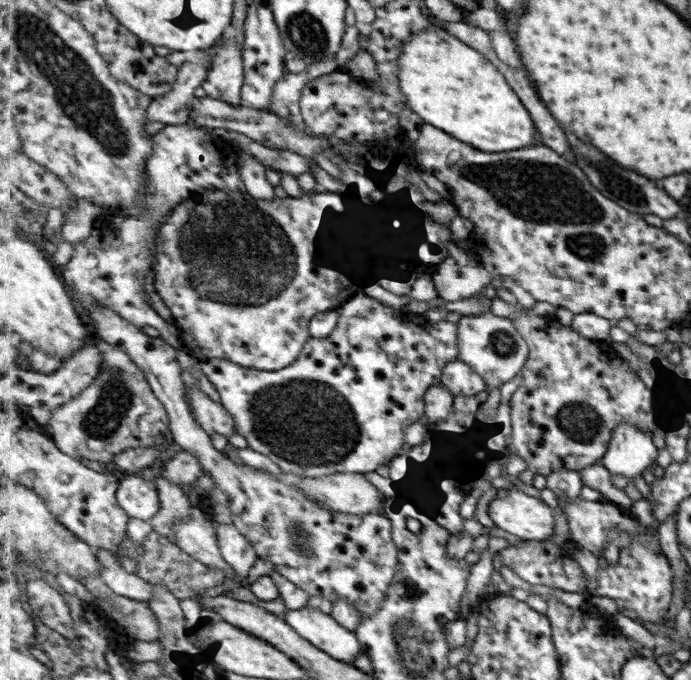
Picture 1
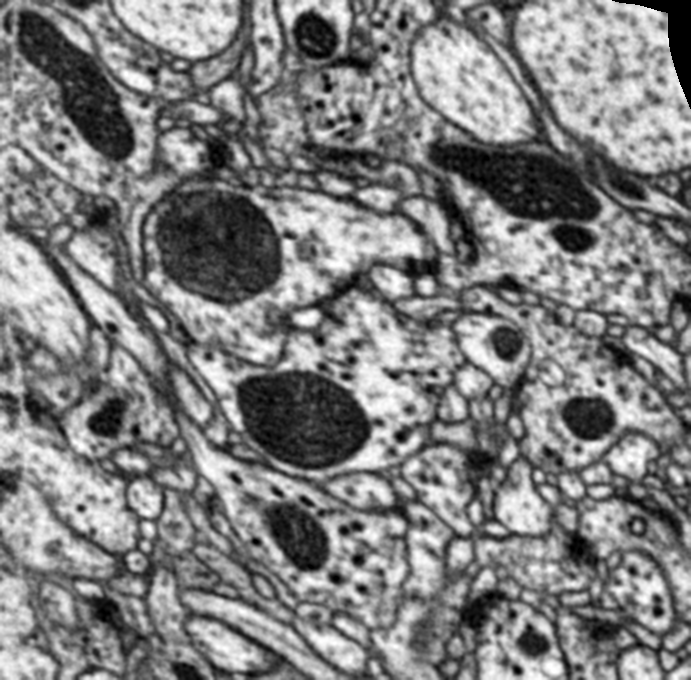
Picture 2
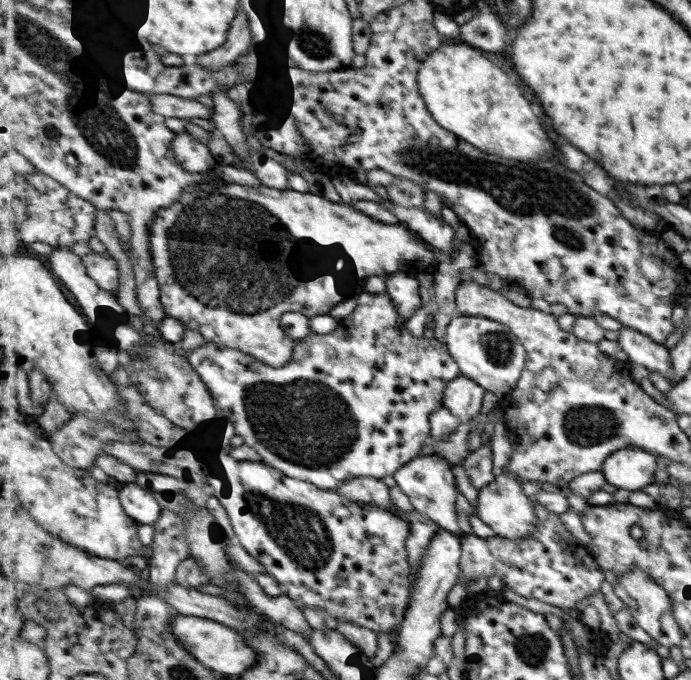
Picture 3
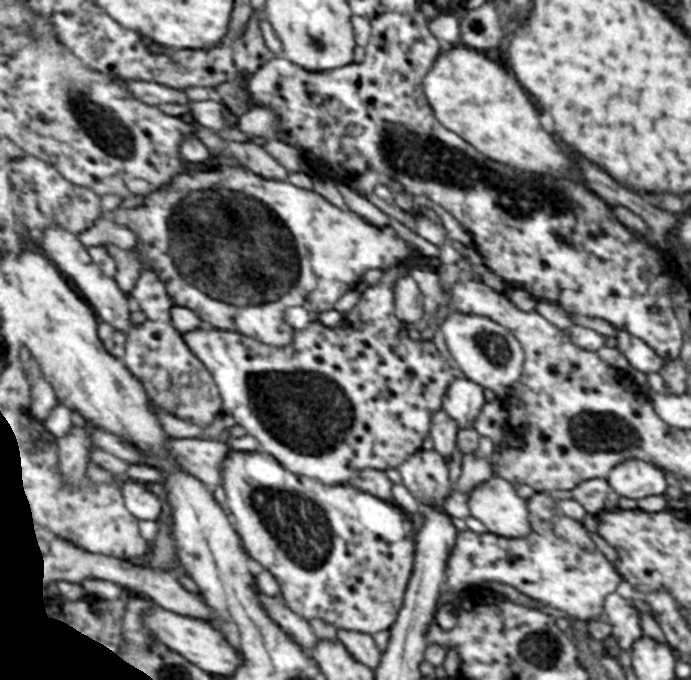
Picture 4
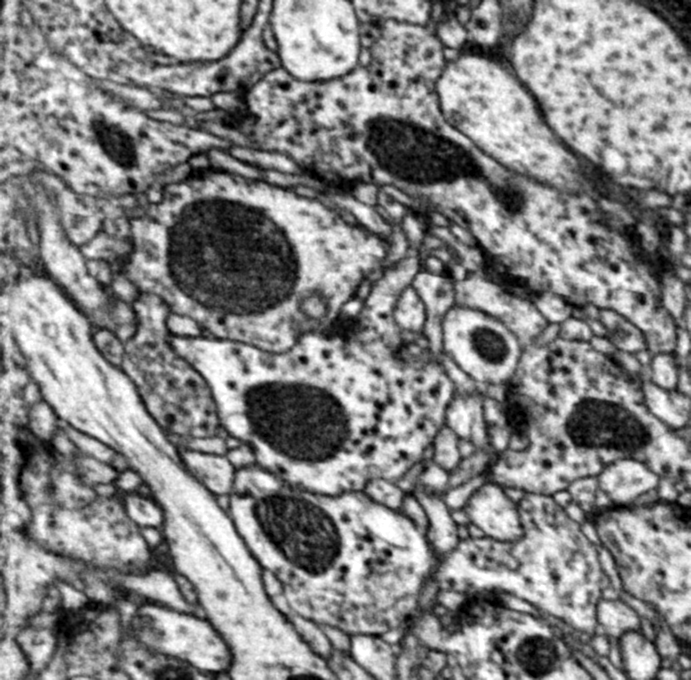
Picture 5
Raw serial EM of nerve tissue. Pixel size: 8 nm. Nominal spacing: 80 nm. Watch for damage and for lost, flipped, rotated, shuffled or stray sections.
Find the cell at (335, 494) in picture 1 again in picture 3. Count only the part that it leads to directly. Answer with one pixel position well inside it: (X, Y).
(371, 491)

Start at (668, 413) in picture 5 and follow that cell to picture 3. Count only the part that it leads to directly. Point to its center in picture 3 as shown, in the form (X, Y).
(687, 397)

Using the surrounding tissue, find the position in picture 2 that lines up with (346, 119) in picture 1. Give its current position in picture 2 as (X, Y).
(346, 113)

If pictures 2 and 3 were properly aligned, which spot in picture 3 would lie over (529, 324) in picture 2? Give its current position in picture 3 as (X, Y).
(527, 328)

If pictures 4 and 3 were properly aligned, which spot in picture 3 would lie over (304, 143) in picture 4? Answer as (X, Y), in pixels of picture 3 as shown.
(305, 148)

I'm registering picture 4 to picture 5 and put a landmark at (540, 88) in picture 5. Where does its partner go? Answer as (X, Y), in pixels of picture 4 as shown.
(539, 87)

